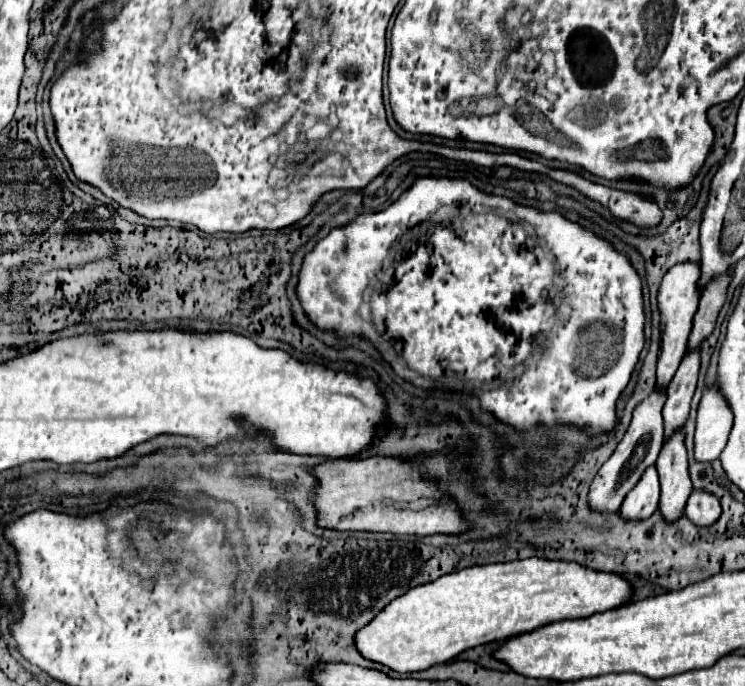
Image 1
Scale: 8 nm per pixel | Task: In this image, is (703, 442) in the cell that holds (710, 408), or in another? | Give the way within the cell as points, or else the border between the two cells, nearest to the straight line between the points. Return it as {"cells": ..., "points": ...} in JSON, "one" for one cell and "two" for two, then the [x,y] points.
{"cells":"one","points":[[703,425]]}

